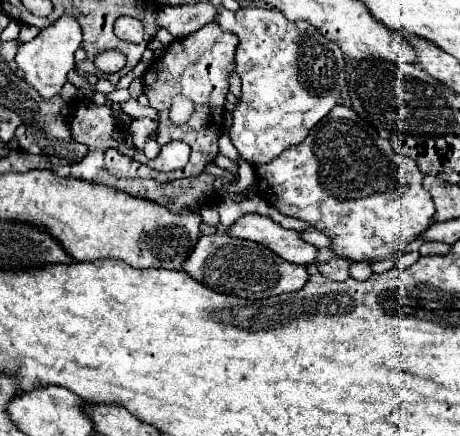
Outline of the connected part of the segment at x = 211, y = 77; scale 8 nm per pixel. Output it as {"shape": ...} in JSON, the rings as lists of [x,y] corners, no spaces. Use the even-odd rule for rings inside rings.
{"shape":[[[209,22],[195,34],[185,38],[175,38],[161,58],[153,58],[147,72],[143,74],[143,92],[149,100],[149,106],[159,112],[159,128],[157,128],[157,142],[163,146],[171,140],[181,140],[191,146],[191,158],[181,171],[157,172],[158,182],[171,182],[177,179],[201,176],[207,164],[213,164],[215,156],[219,154],[217,140],[223,134],[223,114],[225,102],[229,92],[229,74],[235,70],[233,56],[239,38],[231,32],[223,32],[215,22]],[[175,94],[185,94],[195,102],[195,112],[185,126],[171,126],[169,122],[169,104]]]}

